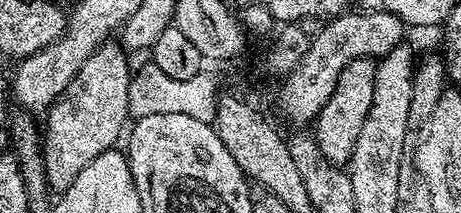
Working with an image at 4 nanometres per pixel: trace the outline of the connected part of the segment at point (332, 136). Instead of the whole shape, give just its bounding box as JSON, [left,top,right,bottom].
[312,59,376,165]

